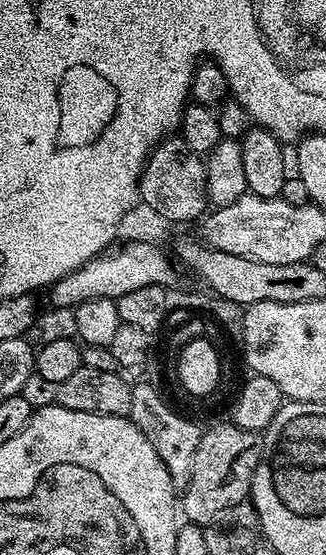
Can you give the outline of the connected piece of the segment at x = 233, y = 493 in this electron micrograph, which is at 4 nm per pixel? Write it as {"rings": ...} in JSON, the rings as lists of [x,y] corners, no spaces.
{"rings":[[[233,421],[207,426],[200,437],[200,445],[196,445],[196,457],[192,457],[190,480],[180,495],[181,514],[186,514],[189,522],[205,525],[220,517],[224,509],[247,502],[261,456],[262,435],[259,432],[240,429]]]}

